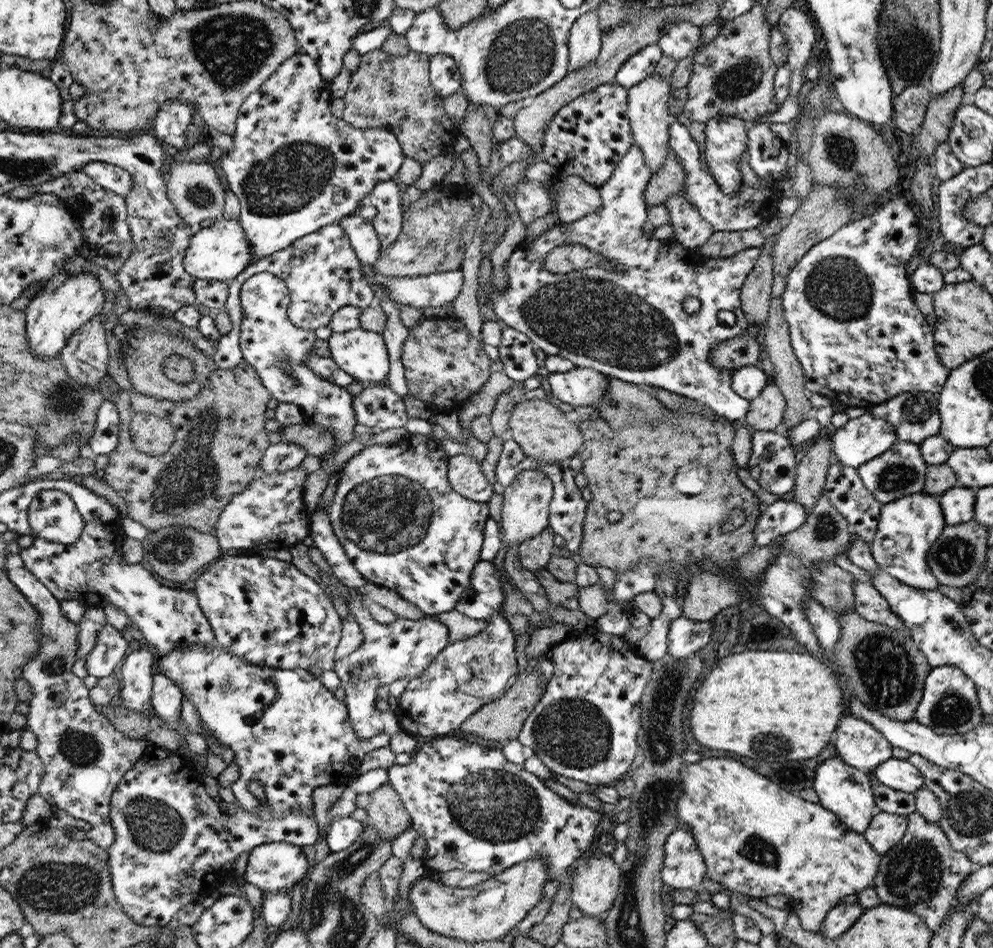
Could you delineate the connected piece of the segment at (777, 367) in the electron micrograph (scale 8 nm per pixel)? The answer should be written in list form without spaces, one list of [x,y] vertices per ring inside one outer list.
[[[782,296],[774,297],[769,305],[769,316],[766,323],[766,332],[764,332],[764,356],[770,359],[774,364],[774,381],[778,388],[782,391],[787,402],[785,419],[780,429],[781,433],[787,436],[787,429],[798,426],[801,422],[809,419],[813,413],[814,408],[810,403],[809,392],[805,387],[805,376],[800,362],[798,362],[795,353],[793,352],[789,327],[784,319],[784,308],[782,307]]]

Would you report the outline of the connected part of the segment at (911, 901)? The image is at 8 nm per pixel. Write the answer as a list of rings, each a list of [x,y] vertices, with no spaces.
[[[919,812],[906,816],[908,828],[902,841],[881,855],[875,889],[881,904],[902,908],[924,919],[936,931],[954,906],[959,886],[975,869],[975,864],[948,841],[940,824],[924,820]]]

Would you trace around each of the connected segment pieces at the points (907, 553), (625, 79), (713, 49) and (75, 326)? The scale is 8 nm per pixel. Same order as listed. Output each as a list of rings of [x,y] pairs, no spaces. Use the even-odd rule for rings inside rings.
[[[923,491],[903,496],[881,506],[877,533],[870,543],[871,554],[877,566],[909,587],[931,591],[939,582],[926,562],[926,553],[933,542],[938,540],[946,525],[939,496]]]
[[[657,44],[641,48],[618,69],[614,82],[629,90],[654,73],[662,55],[663,50]]]
[[[756,3],[750,11],[724,22],[716,38],[695,56],[692,77],[685,87],[688,100],[683,108],[684,116],[694,122],[707,123],[718,115],[756,120],[776,112],[774,76],[778,66],[772,61],[768,47],[771,28],[766,9],[760,3]]]
[[[67,270],[60,271],[41,286],[36,296],[24,311],[27,320],[27,336],[32,350],[38,357],[54,359],[63,353],[73,335],[87,325],[88,321],[102,315],[107,303],[107,293],[97,273],[77,273],[70,276]]]

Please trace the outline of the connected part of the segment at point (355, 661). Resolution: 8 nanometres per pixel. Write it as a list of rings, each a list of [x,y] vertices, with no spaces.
[[[354,590],[354,595],[349,600],[349,610],[350,616],[359,624],[364,635],[364,640],[357,651],[344,658],[336,659],[333,671],[338,675],[342,688],[346,692],[344,701],[350,712],[351,723],[354,725],[355,731],[361,739],[372,738],[374,735],[384,733],[387,733],[388,736],[400,734],[402,728],[397,720],[399,714],[391,710],[389,712],[382,712],[375,706],[375,703],[378,701],[376,690],[383,684],[392,684],[392,682],[400,680],[400,678],[411,680],[422,674],[432,664],[436,655],[450,643],[447,637],[448,627],[442,624],[437,618],[433,618],[433,615],[426,615],[426,617],[418,620],[398,618],[392,626],[380,624],[377,620],[373,619],[367,606],[363,606],[363,602],[356,595],[356,590]]]

